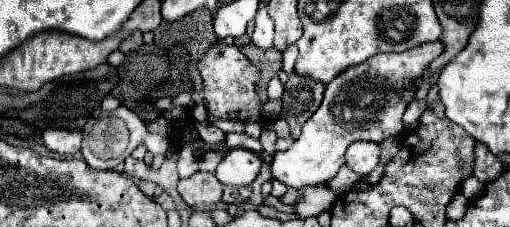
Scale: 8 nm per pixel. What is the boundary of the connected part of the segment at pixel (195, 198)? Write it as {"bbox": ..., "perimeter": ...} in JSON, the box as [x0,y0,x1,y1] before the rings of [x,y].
{"bbox":[178,171,222,209],"perimeter":[[[196,171],[194,175],[180,179],[178,183],[180,197],[194,209],[206,209],[220,201],[222,185],[212,173]]]}

